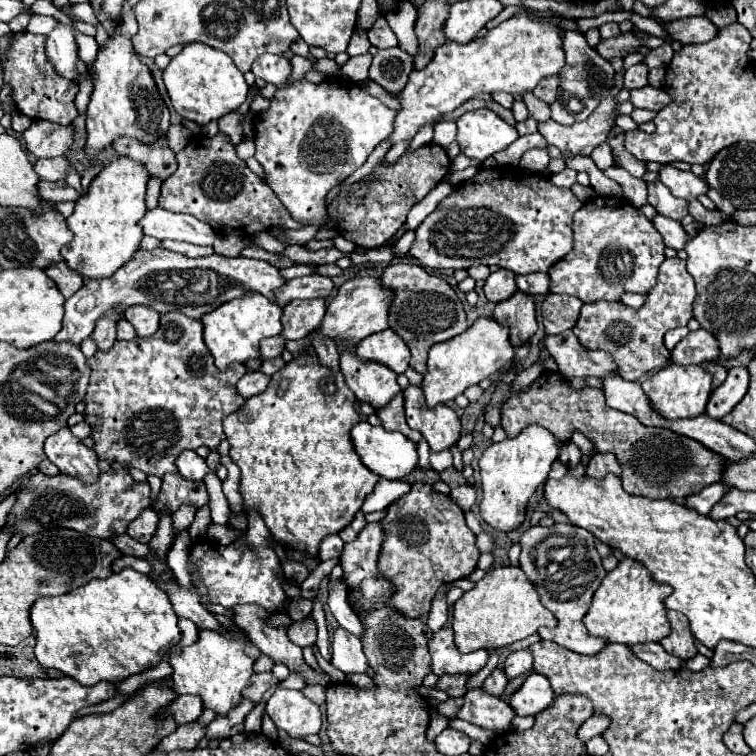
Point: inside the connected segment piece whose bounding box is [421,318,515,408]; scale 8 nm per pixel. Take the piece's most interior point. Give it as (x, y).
(483, 349)

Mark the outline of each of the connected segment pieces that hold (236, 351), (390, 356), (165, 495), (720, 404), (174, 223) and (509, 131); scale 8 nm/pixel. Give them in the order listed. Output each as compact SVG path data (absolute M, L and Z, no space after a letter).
M247 294L245 298L231 300L229 304L221 304L215 312L207 314L201 318L203 322L203 338L205 344L215 358L215 366L223 372L227 370L233 362L245 364L247 360L259 358L259 342L269 336L277 336L283 326L281 326L281 306L271 304L265 296L259 294Z
M389 328L383 332L367 336L367 340L363 340L357 346L357 356L365 362L367 360L379 362L397 374L401 374L409 368L409 348Z
M171 474L171 476L163 476L155 510L175 512L181 504L193 504L201 508L203 504L207 504L207 500L209 496L203 482L191 482L191 480L183 480L183 476L179 474Z
M731 368L727 380L711 392L705 414L713 420L721 420L741 402L741 398L747 392L747 386L749 386L749 372L745 368Z
M155 208L149 210L143 220L139 220L139 224L145 236L159 240L181 240L199 246L213 246L215 242L215 230L189 214L175 214L163 208Z
M487 108L465 112L457 120L455 140L461 152L479 162L505 150L517 138L519 136L517 136L515 126L509 126L495 112Z

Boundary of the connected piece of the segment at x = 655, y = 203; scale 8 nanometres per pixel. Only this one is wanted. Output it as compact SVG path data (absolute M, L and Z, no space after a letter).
M649 182L647 184L647 190L649 190L649 204L661 214L661 216L667 216L671 220L677 220L681 222L689 210L687 210L687 202L685 200L679 200L675 198L667 186L663 186L661 182Z

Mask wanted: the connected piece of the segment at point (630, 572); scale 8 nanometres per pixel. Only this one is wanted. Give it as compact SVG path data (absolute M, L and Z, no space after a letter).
M623 558L619 560L617 568L607 572L601 586L597 588L591 608L583 618L589 634L595 638L603 638L607 642L621 642L627 646L643 644L643 642L661 642L671 634L667 622L667 610L663 600L671 594L671 586L655 584L651 574L641 568L637 560Z

